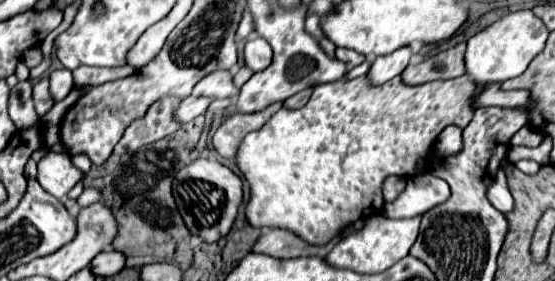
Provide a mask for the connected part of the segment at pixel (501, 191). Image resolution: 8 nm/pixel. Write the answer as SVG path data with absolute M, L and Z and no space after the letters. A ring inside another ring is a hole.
M497 171L497 177L493 185L487 189L487 201L497 209L497 211L513 211L513 197L507 189L507 179L501 181L501 175Z

